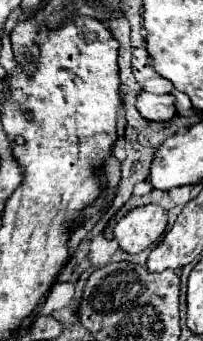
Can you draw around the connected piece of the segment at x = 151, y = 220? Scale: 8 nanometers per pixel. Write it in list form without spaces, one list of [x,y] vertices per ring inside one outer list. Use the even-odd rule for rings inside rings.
[[[142,206],[128,212],[114,228],[114,238],[128,254],[138,254],[156,244],[168,224],[168,214],[160,206]]]

